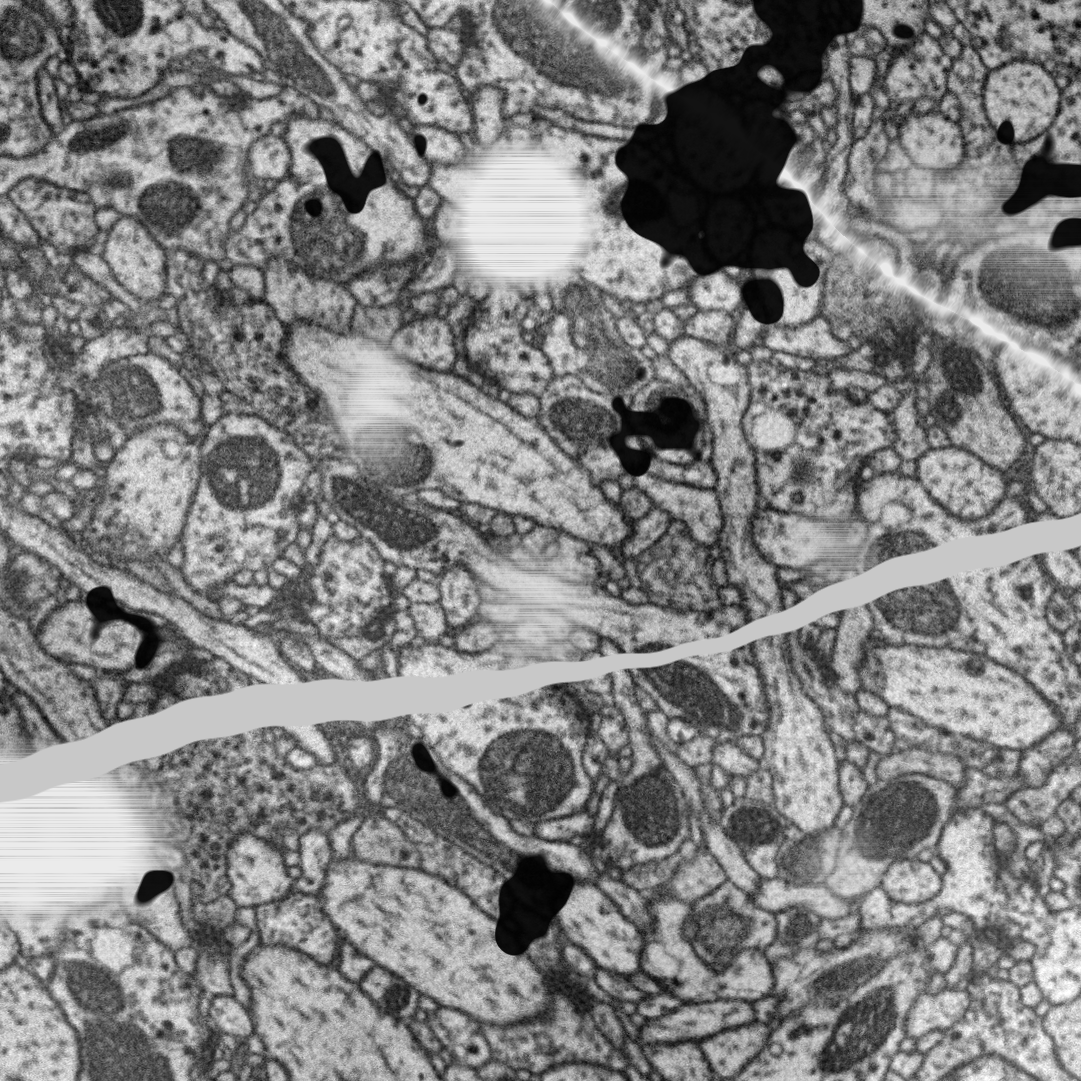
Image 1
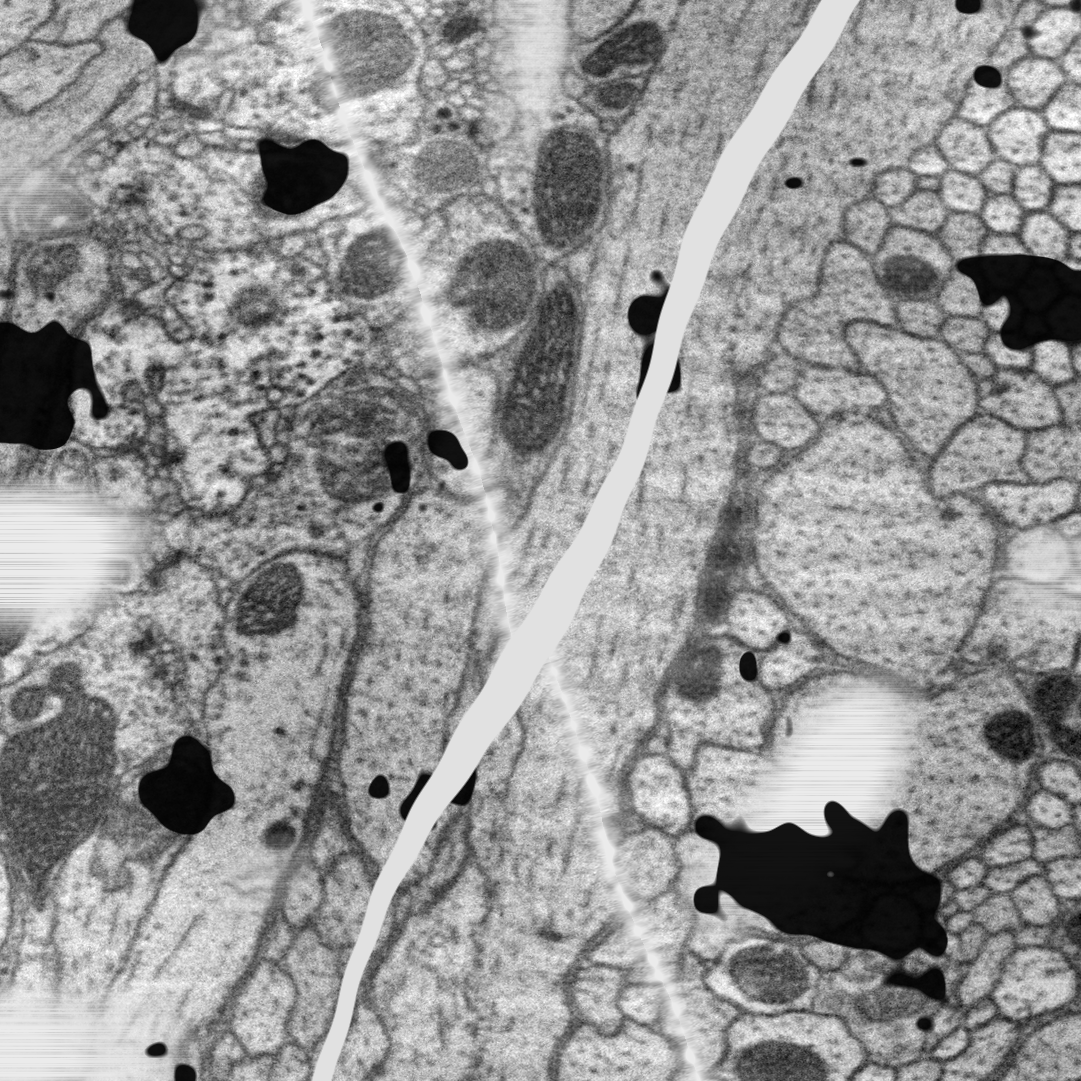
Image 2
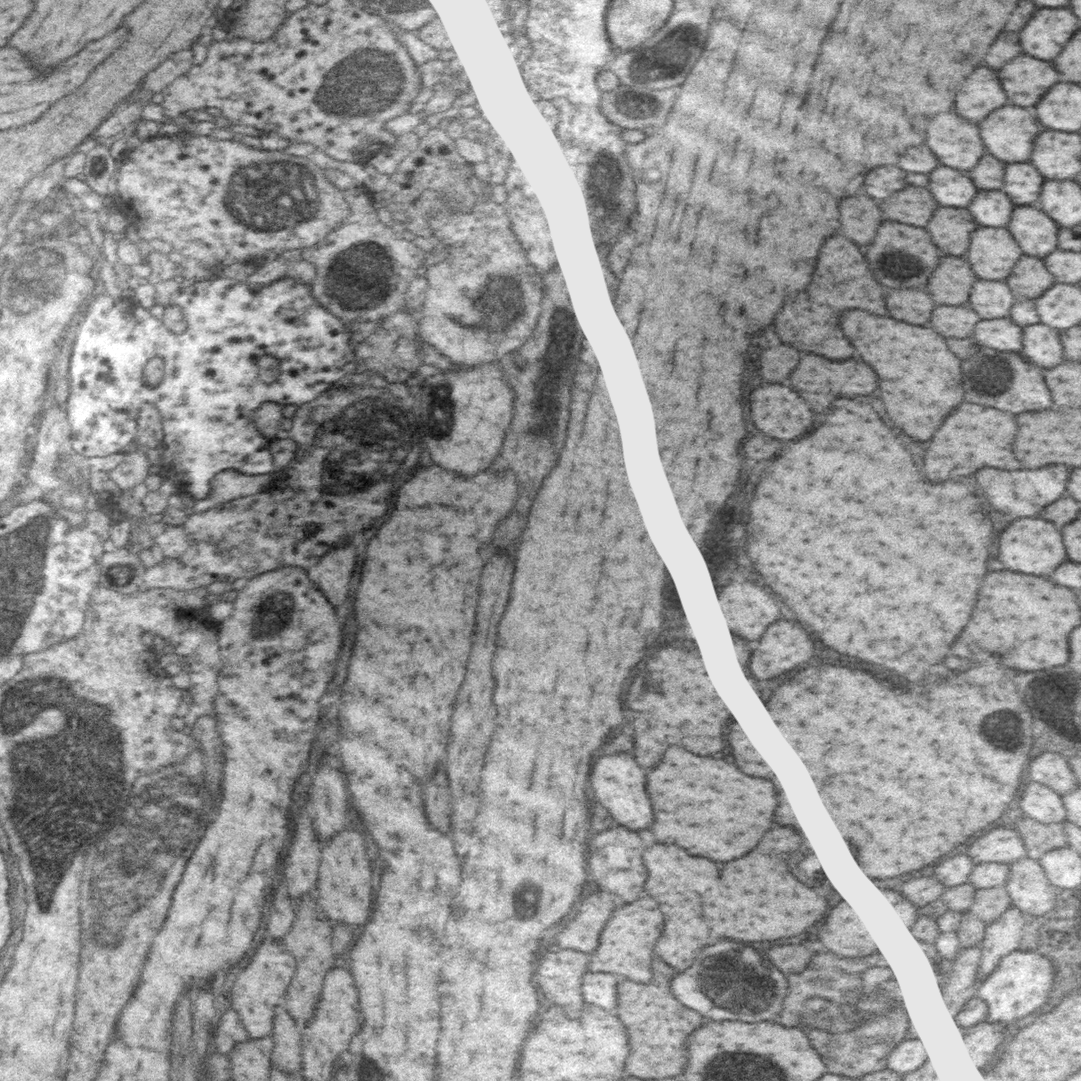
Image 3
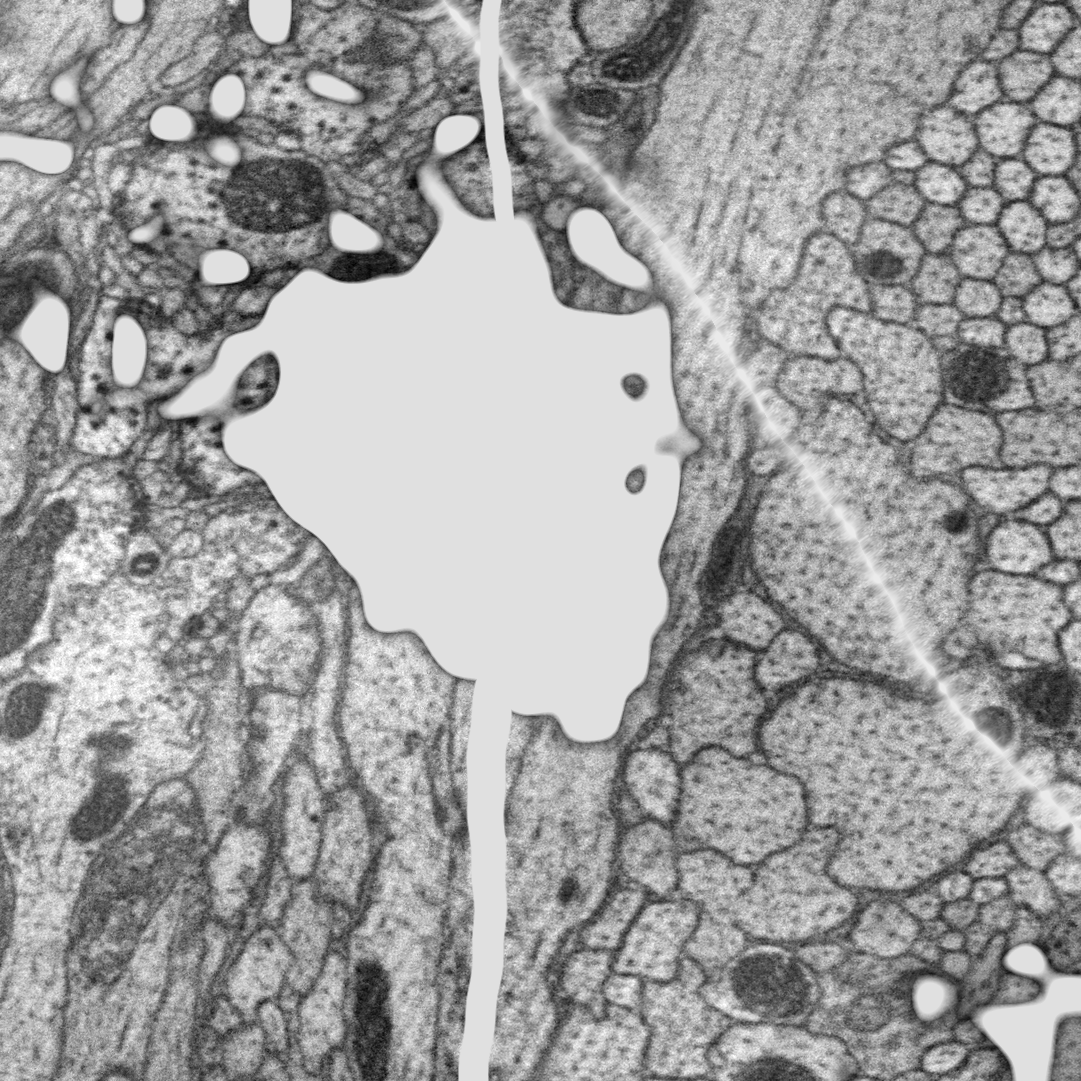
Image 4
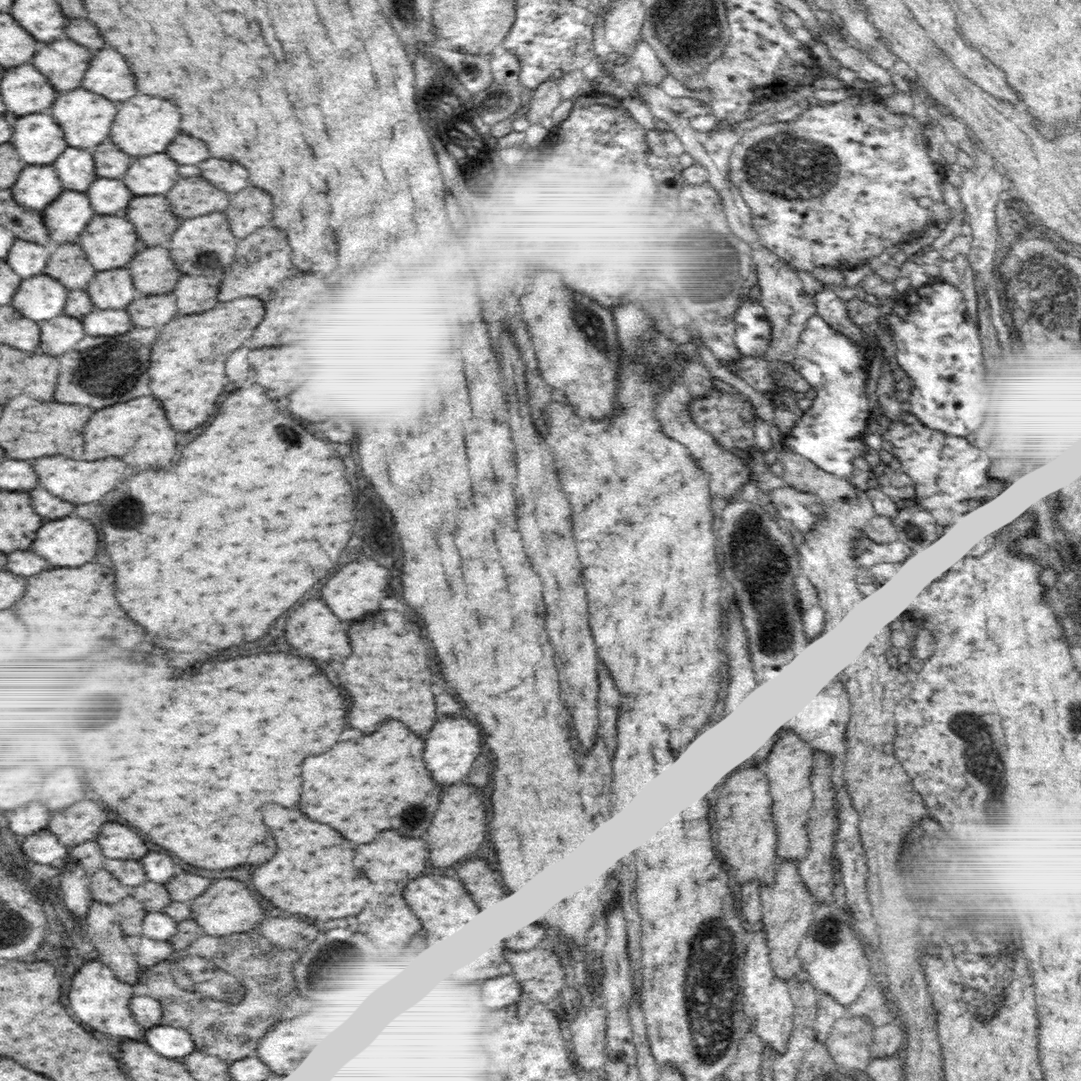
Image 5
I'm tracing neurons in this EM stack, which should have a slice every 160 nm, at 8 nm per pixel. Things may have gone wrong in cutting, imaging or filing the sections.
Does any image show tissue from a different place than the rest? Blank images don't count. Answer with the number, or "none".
1

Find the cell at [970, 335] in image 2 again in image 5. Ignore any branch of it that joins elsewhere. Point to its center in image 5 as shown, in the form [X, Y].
[148, 312]

